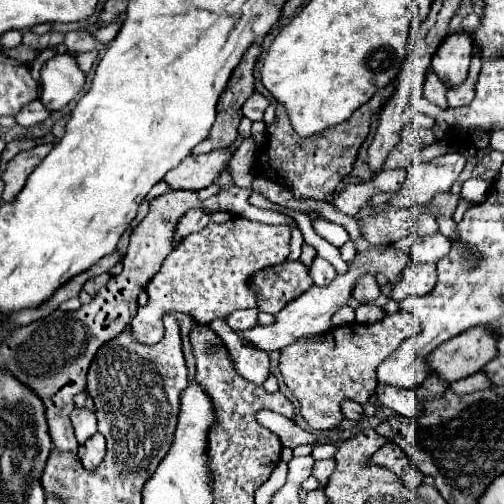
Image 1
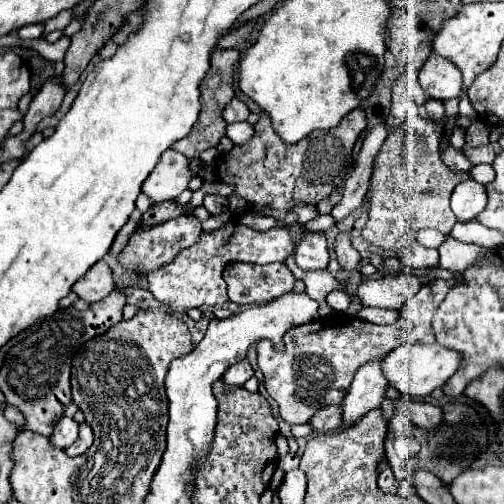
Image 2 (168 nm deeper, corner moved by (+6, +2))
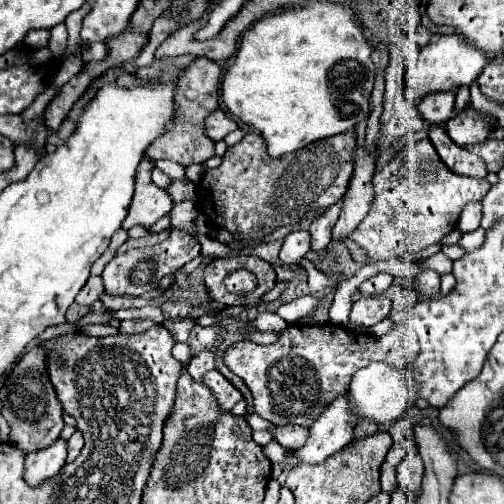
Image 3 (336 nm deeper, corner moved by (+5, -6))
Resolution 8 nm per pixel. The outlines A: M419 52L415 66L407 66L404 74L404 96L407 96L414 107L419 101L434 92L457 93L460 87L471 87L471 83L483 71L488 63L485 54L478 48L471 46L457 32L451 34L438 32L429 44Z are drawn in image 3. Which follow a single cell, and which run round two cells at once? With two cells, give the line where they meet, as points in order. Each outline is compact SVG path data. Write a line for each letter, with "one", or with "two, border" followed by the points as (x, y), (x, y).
A: one

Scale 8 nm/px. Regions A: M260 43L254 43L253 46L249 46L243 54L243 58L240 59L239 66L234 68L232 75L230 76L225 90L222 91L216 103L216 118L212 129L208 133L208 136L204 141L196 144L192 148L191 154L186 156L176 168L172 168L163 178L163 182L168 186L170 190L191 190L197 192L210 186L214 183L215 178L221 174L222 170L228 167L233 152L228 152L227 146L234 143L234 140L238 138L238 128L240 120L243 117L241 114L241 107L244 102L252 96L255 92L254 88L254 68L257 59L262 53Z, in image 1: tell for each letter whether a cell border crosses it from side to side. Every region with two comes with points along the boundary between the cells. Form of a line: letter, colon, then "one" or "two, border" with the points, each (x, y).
A: two, border (226, 148), (221, 147), (195, 155), (191, 153)

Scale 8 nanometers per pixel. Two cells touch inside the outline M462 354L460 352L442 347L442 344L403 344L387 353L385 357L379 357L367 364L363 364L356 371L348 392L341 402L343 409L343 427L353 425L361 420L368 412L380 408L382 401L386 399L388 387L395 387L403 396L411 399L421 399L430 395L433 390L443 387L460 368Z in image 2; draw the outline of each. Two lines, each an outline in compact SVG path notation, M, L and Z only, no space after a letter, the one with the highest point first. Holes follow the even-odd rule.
M403 344L394 348L392 352L383 357L382 371L389 386L395 387L403 396L411 399L421 399L430 395L433 390L443 387L460 368L462 354L460 352L442 347L442 344Z
M383 357L363 364L356 371L348 392L341 402L343 427L353 425L368 412L380 408L386 399L389 383L382 371Z

